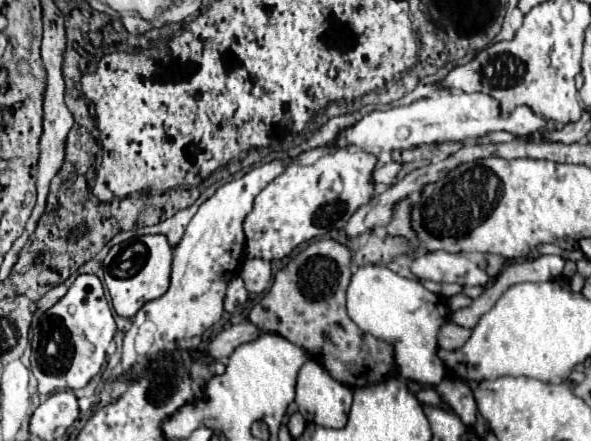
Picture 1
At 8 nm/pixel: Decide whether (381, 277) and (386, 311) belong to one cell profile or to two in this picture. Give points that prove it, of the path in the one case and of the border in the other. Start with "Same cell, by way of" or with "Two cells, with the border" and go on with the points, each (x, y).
Same cell, by way of (383, 293)

